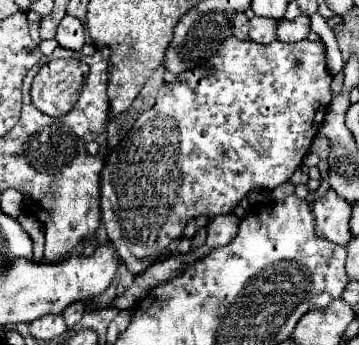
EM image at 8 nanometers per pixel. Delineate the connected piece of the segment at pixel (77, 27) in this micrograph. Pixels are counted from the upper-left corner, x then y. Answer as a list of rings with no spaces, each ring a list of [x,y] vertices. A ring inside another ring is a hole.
[[[65,16],[57,28],[55,40],[61,48],[81,50],[81,46],[85,44],[85,26],[73,16]]]

